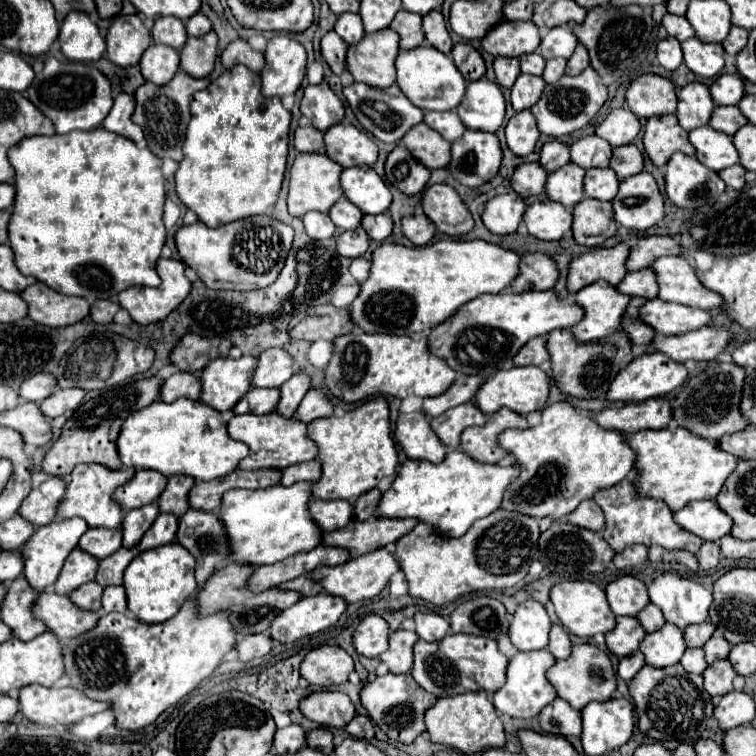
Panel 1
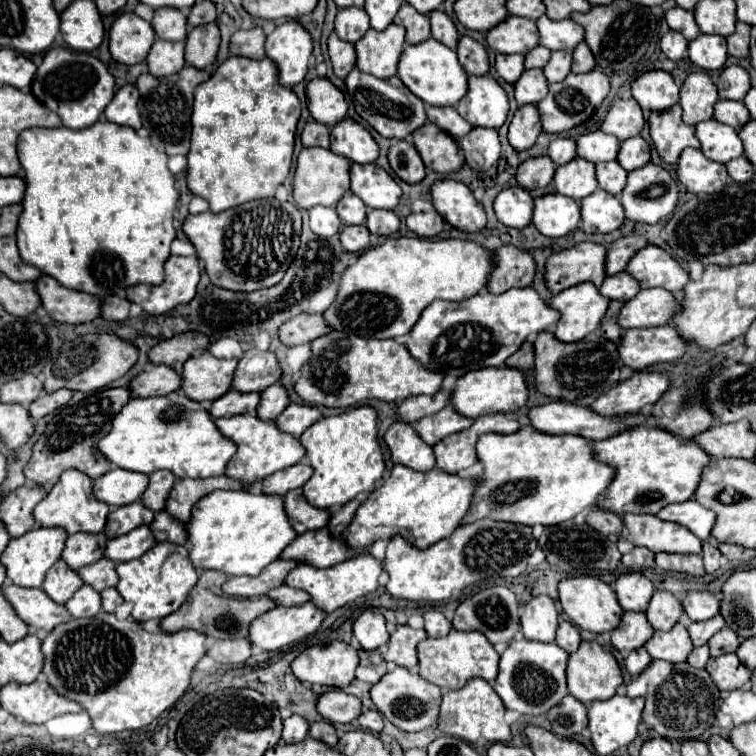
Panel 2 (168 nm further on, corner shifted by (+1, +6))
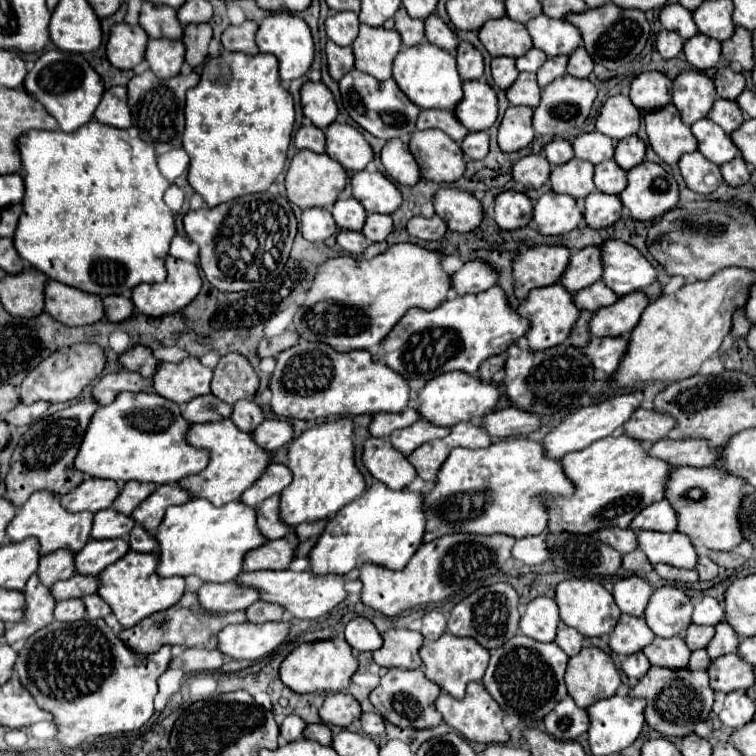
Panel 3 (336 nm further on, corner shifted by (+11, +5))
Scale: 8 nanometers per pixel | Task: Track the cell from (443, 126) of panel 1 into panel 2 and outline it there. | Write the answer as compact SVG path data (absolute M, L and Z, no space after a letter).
M426 105L426 113L428 113L430 123L438 125L442 131L450 133L454 139L464 137L472 129L472 125L466 119L462 119L454 107L430 107L430 105Z

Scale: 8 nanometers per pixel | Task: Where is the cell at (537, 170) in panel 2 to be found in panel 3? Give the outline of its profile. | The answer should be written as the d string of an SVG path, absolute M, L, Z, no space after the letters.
M528 154L514 164L512 174L526 188L540 188L550 176L550 164L542 154Z

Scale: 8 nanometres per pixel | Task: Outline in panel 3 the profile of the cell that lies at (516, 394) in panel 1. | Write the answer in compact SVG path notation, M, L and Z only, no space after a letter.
M448 372L440 374L440 378L432 378L426 382L422 392L418 394L418 414L436 424L436 426L454 426L458 422L476 422L476 418L486 416L494 410L496 402L500 398L500 392L494 384L484 384L478 378L464 374L464 372Z

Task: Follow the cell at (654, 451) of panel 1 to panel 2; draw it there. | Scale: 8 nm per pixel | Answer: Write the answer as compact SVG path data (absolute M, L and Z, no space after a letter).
M640 425L626 429L614 437L602 439L594 447L594 455L616 467L616 477L606 489L606 499L600 507L624 513L658 513L670 503L682 503L694 497L698 481L702 479L702 469L712 461L708 453L702 453L702 447L694 441L674 437L674 433L662 427Z

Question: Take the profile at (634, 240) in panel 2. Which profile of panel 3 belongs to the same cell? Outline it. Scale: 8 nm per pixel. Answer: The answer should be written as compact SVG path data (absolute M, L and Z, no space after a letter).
M588 246L578 250L568 264L568 270L562 274L560 282L568 292L576 294L578 290L594 284L602 276L602 260L600 260L600 248Z

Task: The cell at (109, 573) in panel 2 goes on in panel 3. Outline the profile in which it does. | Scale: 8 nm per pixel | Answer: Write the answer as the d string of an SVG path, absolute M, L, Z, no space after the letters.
M72 576L68 580L56 582L50 588L50 594L56 602L60 600L68 600L68 598L82 598L86 594L94 594L96 592L96 578L94 576Z

